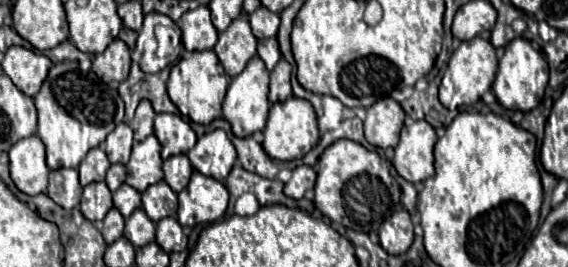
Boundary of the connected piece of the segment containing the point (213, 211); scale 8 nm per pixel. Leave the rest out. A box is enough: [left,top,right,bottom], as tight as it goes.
[178,171,228,227]

